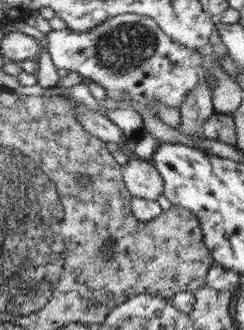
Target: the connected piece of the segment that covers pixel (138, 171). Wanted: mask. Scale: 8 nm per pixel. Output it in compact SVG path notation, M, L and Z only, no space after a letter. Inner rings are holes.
M128 160L122 169L122 179L132 197L156 201L162 194L161 177L147 160Z

